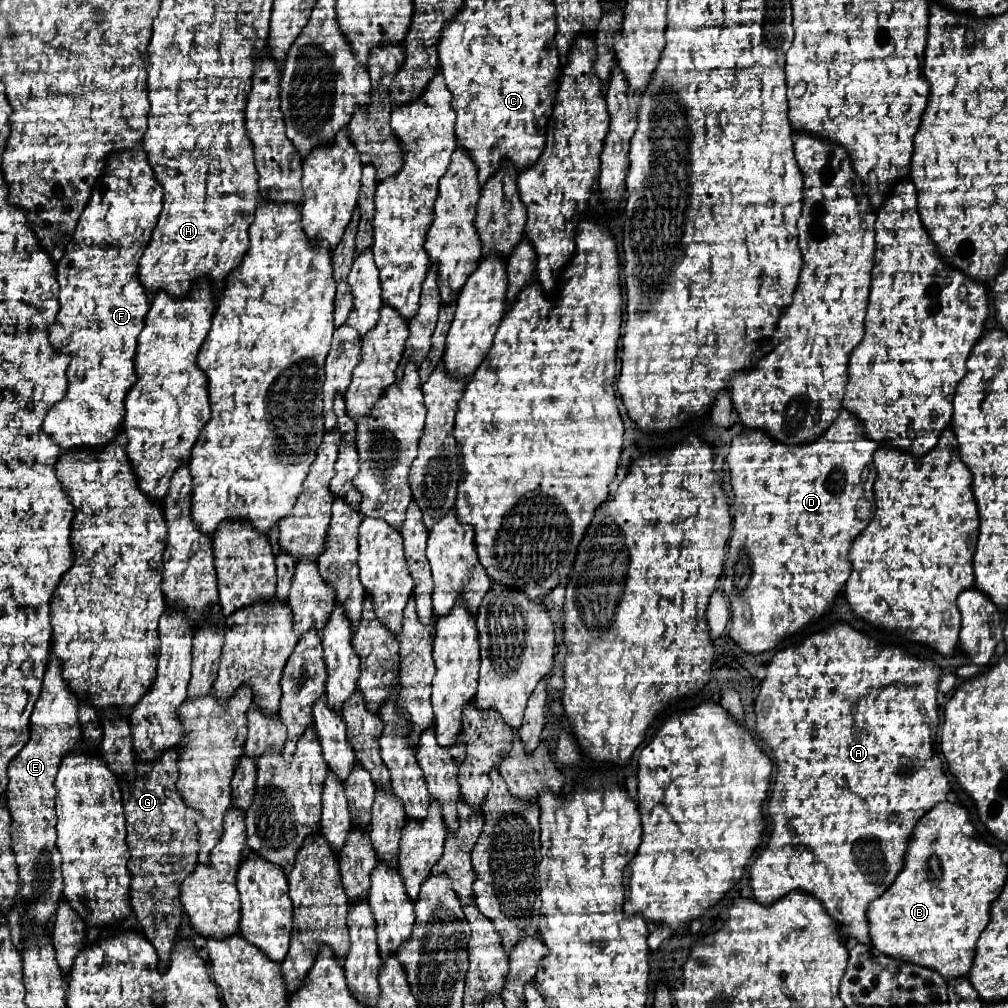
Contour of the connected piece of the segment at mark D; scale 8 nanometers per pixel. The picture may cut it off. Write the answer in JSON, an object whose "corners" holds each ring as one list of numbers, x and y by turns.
{"corners":[[840,409,838,417,834,419,834,423,816,439,804,445,786,445,780,443,776,439,772,439,766,431,762,429,744,429,738,435,734,435,732,443,730,443,730,453,728,453,728,469,730,469,730,483,732,483,732,493,734,493,734,503,732,503,732,535,730,535,730,543,728,543,728,555,726,555,726,563,724,563,724,593,730,601,730,609,732,609,732,625,730,625,730,637,748,653,762,653,768,649,774,649,776,643,792,633,798,633,806,623,822,617,826,611,830,611,834,597,838,595,840,587,846,583,852,565,846,559,848,549,854,541,854,537,858,533,864,531,864,527,868,525,868,519,858,519,856,517,856,505,858,499,866,497,868,501,874,501,874,481,876,481,876,467,872,461,874,451,878,449,878,443,872,443,872,439,868,439,862,431,860,431,860,423,856,423,856,419,852,419,852,415,848,415,848,411]]}

